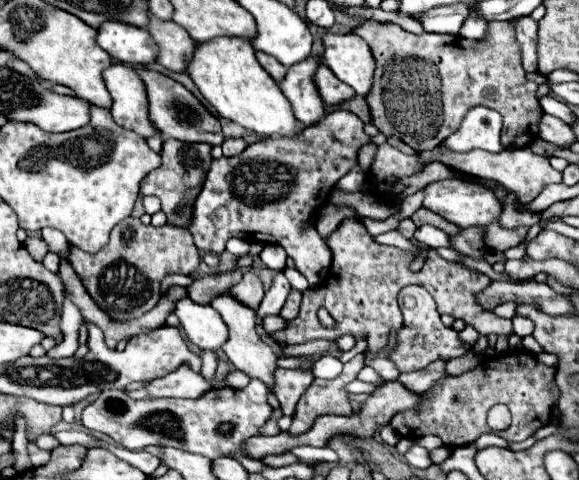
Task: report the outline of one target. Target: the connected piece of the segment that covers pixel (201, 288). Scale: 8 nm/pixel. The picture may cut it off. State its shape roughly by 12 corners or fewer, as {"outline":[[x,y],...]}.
{"outline":[[241,272],[197,278],[189,298],[209,304],[215,296],[239,284]]}

